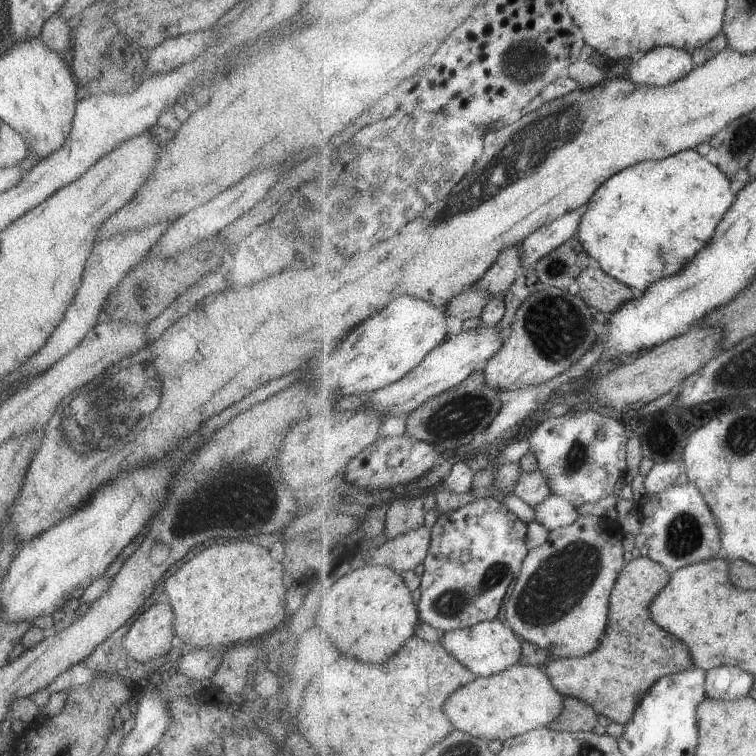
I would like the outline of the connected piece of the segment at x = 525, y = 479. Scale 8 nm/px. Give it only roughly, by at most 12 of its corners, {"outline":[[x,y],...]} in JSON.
{"outline":[[540,468],[512,490],[534,510],[552,495]]}

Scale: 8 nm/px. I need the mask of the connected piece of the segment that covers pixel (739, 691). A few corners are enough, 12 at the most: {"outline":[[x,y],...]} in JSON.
{"outline":[[735,666],[706,671],[706,693],[720,701],[745,696],[755,677]]}

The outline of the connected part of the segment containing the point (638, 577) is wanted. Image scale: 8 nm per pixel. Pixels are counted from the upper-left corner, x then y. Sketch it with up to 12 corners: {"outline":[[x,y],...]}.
{"outline":[[625,565],[603,646],[544,667],[565,698],[626,725],[659,680],[697,668],[650,613],[670,584]]}

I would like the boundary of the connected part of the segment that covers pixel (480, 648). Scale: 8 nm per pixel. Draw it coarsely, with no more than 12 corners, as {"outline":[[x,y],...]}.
{"outline":[[493,619],[444,633],[442,645],[477,677],[510,669],[521,638]]}

